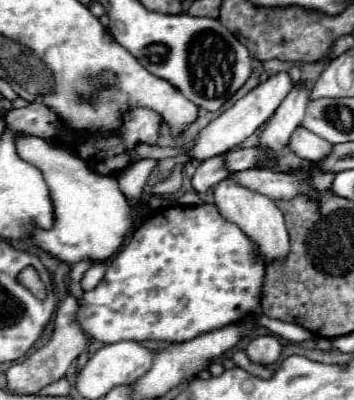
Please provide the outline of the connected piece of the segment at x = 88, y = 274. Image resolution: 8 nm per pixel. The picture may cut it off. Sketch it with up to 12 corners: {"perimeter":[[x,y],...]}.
{"perimeter":[[93,263],[81,279],[83,291],[97,287],[107,263]]}

